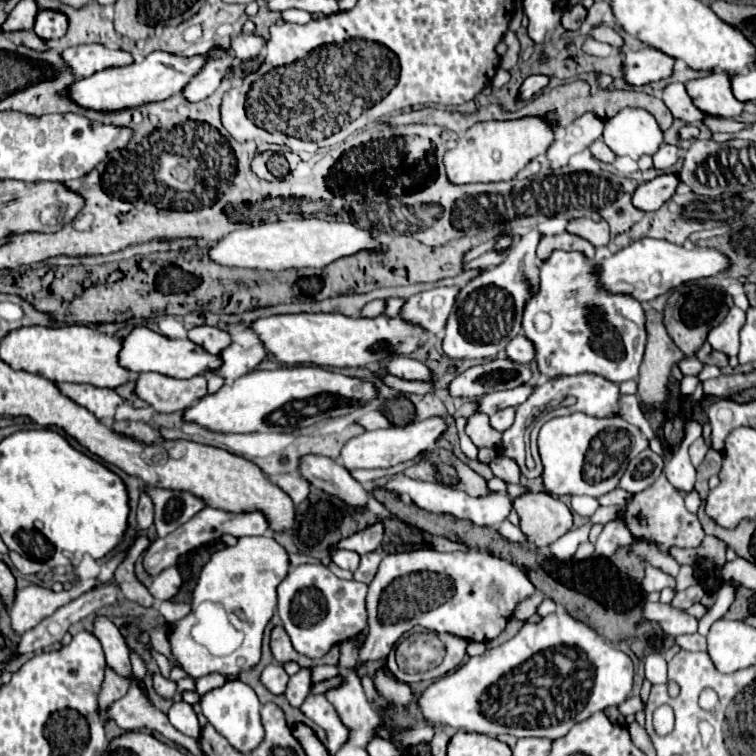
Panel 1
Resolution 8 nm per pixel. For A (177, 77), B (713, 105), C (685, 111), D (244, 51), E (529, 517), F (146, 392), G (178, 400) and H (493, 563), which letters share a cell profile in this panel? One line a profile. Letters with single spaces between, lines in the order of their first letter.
A
B
C
D
E
F G
H

